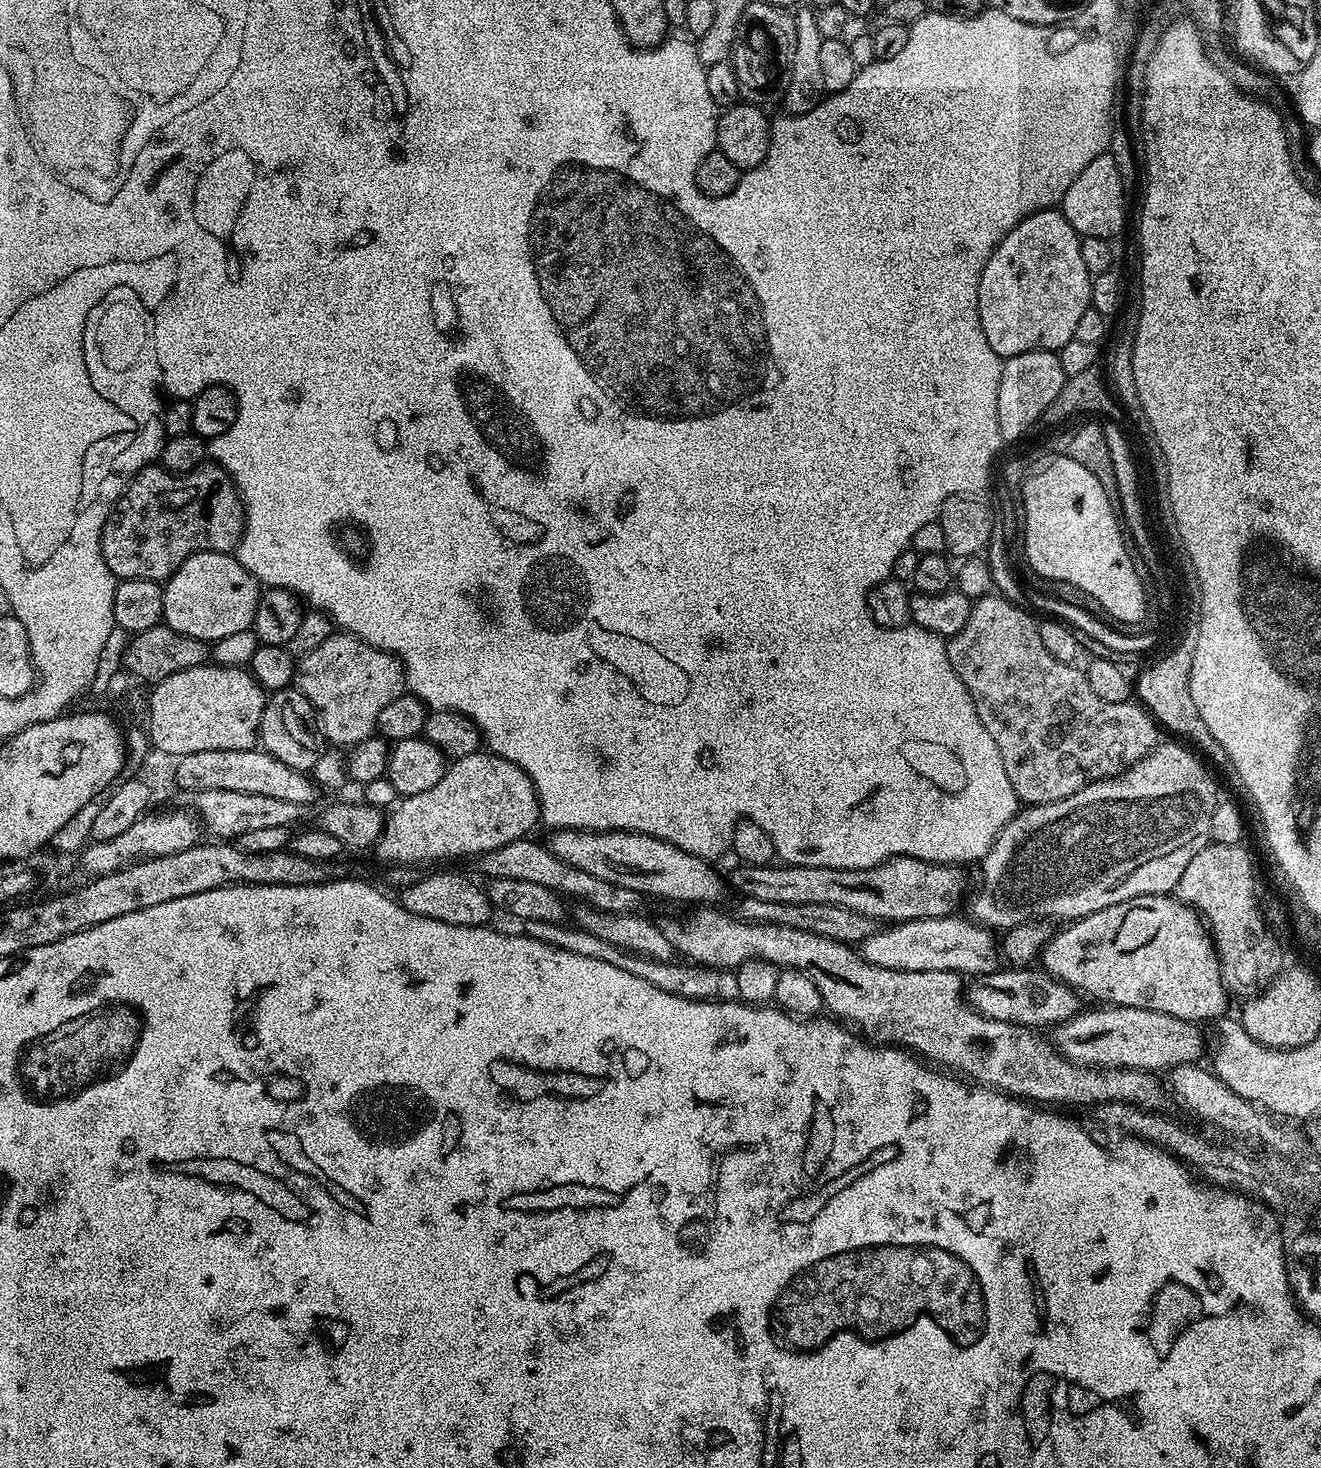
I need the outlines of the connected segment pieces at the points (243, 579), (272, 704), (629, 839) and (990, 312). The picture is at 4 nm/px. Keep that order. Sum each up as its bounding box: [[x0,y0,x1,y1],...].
[[163,552,262,642],[258,686,322,773],[546,828,726,906],[978,210,1093,358]]

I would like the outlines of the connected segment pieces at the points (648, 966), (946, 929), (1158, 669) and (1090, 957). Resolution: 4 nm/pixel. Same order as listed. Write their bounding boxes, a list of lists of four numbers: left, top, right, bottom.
[[522,920,738,1000],[862,914,998,978],[1135,644,1224,761],[1042,894,1230,1022]]

